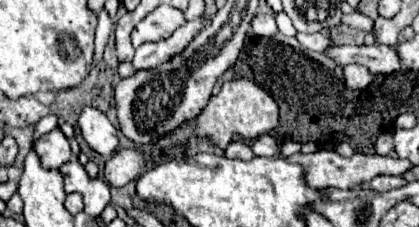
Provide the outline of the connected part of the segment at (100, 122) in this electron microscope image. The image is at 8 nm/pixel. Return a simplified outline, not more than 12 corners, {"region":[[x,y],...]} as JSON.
{"region":[[94,106],[78,114],[86,144],[102,156],[118,150],[112,122]]}

